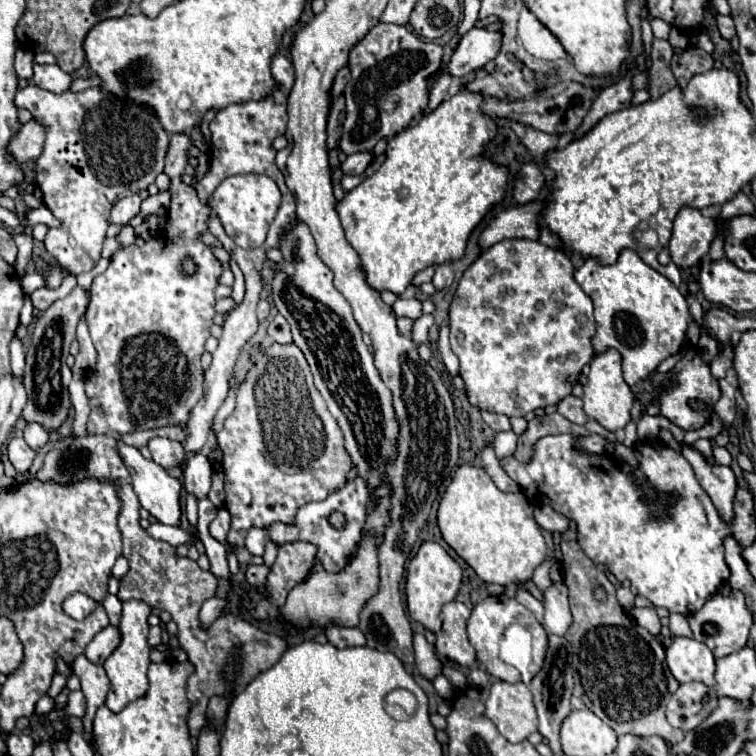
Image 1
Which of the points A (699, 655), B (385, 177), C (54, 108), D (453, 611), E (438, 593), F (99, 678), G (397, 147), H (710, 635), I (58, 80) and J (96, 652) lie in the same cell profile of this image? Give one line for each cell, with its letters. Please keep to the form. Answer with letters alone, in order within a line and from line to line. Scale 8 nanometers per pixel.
A
B G
C
D
E
F
H
I
J

